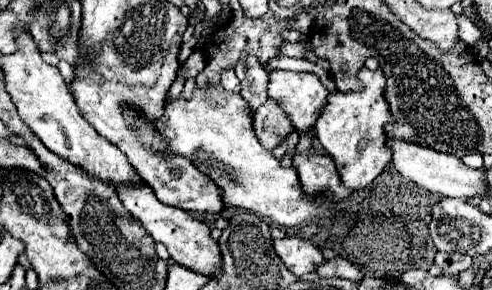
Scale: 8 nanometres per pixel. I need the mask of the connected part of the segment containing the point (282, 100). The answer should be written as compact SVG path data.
M270 71L268 97L278 101L298 131L312 131L326 107L328 91L314 73Z

